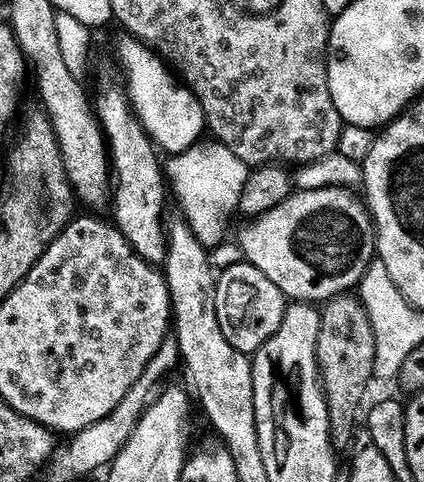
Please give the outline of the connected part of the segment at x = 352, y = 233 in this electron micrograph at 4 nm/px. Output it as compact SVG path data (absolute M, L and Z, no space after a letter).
M347 187L310 188L293 191L282 203L274 206L273 209L266 210L261 216L251 217L247 222L244 222L246 224L241 226L240 248L244 251L243 259L247 263L253 264L258 270L262 270L262 274L266 274L266 278L270 278L270 282L274 282L274 286L278 286L280 293L289 301L327 302L333 296L355 289L360 283L368 263L376 256L376 230L367 207L362 206L361 201L359 199L356 201L351 194L353 193Z

